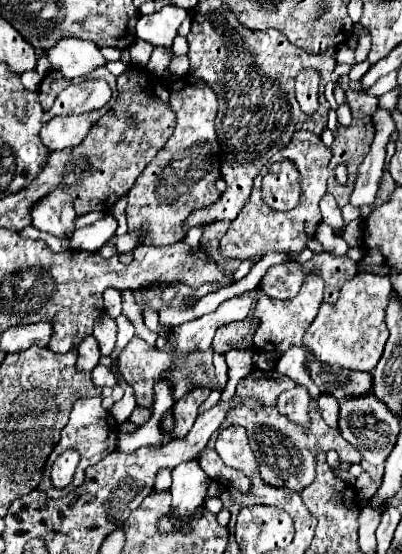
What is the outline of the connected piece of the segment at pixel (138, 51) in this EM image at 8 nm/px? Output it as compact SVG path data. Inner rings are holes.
M137 39L131 47L129 47L129 55L131 55L131 65L133 67L145 67L149 57L151 57L151 45Z

